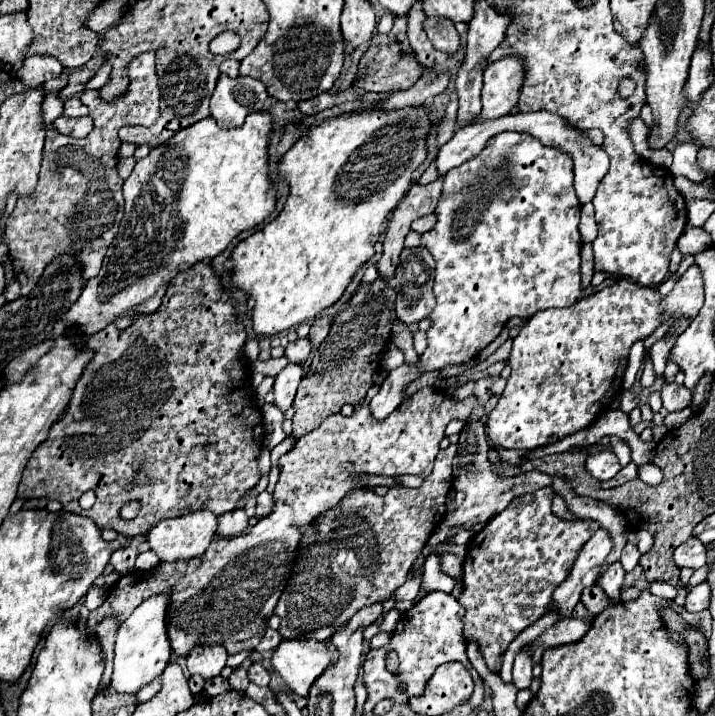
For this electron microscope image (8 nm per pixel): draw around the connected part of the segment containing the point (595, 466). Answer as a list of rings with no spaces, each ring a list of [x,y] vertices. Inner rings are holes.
[[[601,449],[601,451],[595,451],[587,457],[585,461],[585,469],[599,481],[607,481],[611,477],[615,477],[621,469],[615,453],[611,449]]]

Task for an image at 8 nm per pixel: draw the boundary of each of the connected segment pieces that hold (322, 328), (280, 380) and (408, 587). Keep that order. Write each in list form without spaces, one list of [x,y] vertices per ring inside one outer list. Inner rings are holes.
[[[317,319],[317,321],[311,325],[309,341],[311,341],[311,345],[313,345],[313,347],[319,347],[319,343],[327,337],[329,327],[331,327],[331,319]]]
[[[287,365],[287,367],[275,377],[275,385],[273,385],[275,401],[273,401],[273,405],[279,407],[283,413],[291,407],[301,377],[303,377],[301,365]]]
[[[409,575],[409,579],[395,591],[395,599],[415,599],[417,597],[417,593],[419,593],[419,585],[421,585],[421,581],[417,579],[417,577],[413,577],[413,575]]]

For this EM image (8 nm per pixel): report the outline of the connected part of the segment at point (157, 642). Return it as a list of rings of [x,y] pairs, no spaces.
[[[157,595],[145,599],[117,629],[115,637],[115,667],[111,677],[111,687],[117,693],[135,695],[145,685],[153,683],[165,669],[171,659],[171,645],[165,629],[165,611],[169,599],[165,595]]]

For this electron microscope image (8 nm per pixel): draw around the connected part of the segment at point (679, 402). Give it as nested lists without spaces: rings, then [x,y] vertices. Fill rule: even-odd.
[[[663,381],[661,399],[663,399],[663,407],[665,407],[667,411],[685,409],[685,407],[689,407],[689,401],[691,401],[689,391],[687,391],[683,385],[669,383],[669,381]]]

